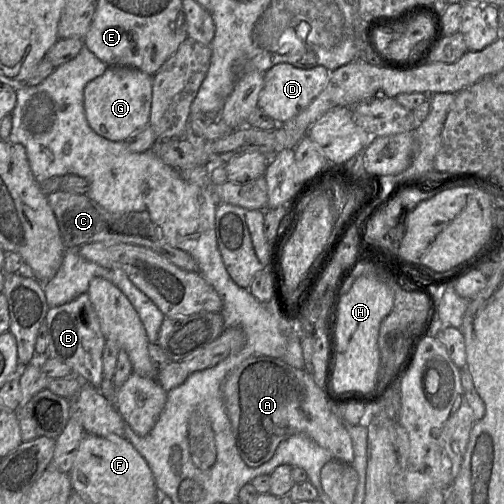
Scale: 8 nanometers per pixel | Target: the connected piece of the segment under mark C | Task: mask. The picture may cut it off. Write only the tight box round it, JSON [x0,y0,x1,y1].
[47,190,198,272]

